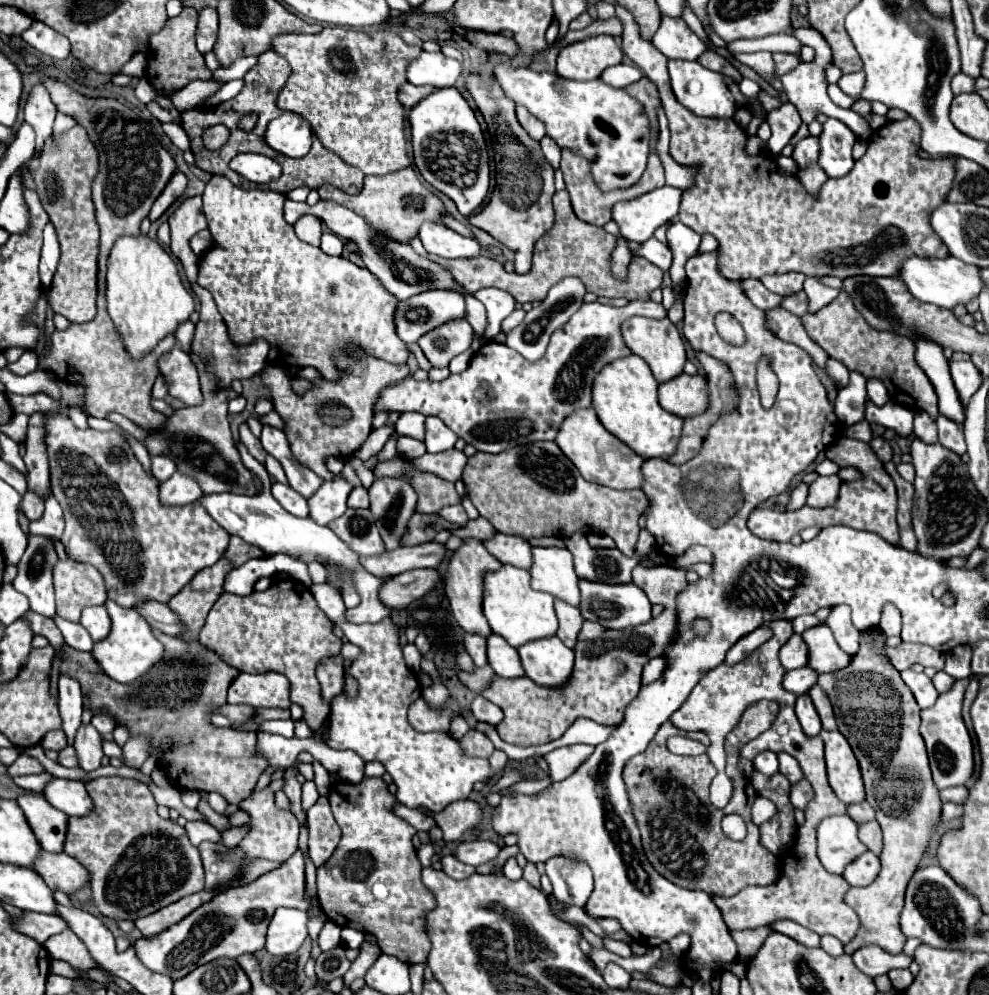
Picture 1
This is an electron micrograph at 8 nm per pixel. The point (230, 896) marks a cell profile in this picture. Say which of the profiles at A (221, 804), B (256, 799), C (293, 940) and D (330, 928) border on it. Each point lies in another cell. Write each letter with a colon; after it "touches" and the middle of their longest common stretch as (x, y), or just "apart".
A: apart
B: touches (291, 855)
C: touches (273, 915)
D: apart

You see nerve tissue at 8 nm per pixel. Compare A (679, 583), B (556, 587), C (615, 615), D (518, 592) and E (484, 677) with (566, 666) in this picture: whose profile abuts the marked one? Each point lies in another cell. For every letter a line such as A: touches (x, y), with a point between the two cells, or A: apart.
A: touches (557, 685)
B: apart
C: apart
D: touches (535, 639)
E: apart

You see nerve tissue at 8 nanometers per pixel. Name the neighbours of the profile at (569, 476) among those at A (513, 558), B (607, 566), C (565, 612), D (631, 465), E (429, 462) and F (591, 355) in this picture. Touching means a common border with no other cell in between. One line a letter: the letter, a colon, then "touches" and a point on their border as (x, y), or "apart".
A: touches (512, 535)
B: touches (622, 552)
C: apart
D: touches (585, 477)
E: touches (463, 468)
F: touches (515, 446)

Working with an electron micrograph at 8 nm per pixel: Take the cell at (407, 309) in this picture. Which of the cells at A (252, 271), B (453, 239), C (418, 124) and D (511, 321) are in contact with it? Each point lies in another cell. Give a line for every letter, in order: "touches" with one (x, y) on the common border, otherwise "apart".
A: touches (395, 327)
B: apart
C: apart
D: apart

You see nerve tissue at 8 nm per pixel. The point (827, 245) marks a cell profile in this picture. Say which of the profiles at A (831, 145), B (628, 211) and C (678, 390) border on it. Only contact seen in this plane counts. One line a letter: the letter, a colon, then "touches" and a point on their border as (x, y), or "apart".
A: touches (846, 174)
B: touches (679, 204)
C: apart

